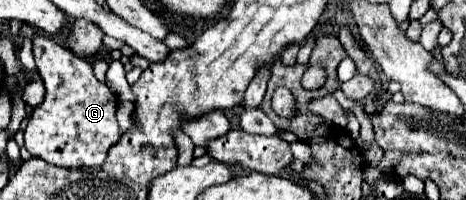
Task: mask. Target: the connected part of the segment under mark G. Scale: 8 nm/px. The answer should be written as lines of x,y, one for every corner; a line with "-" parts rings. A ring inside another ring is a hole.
37,35
33,39
33,55
47,93
43,103
35,107
29,125
25,127
27,151
59,167
99,167
107,157
109,147
115,145
121,135
115,119
117,95
105,83
95,79
89,61
83,61
51,37

